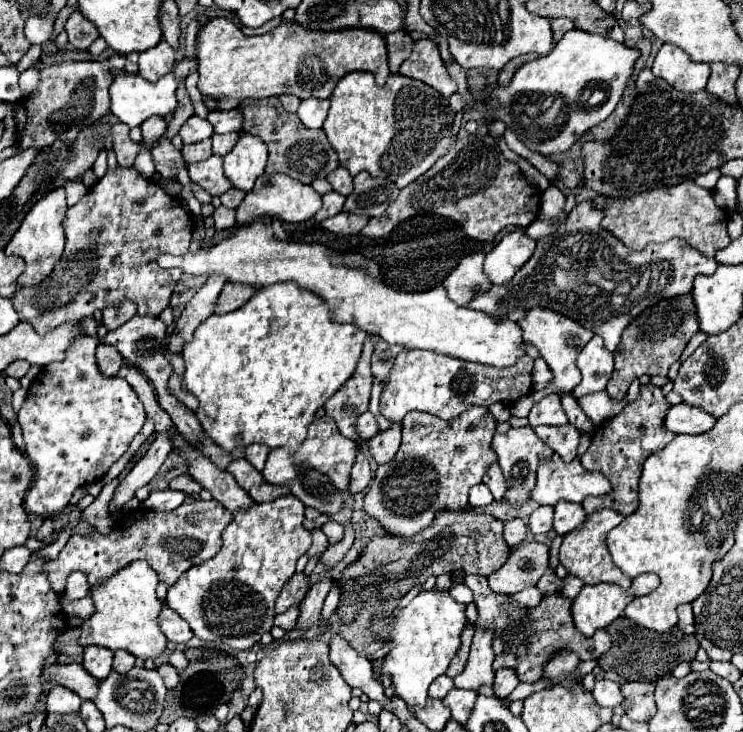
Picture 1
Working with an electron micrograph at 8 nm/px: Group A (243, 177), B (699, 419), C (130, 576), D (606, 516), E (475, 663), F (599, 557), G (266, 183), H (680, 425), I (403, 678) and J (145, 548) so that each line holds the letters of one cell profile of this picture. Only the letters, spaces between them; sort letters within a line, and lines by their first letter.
A
B H
C
D F
E
G
I
J

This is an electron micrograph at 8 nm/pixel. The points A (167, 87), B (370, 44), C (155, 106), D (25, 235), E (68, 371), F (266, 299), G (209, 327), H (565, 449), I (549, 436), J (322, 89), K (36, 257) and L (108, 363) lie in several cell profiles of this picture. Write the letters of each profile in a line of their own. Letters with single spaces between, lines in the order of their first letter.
A C
B J
D K
E
F G
H I
L

